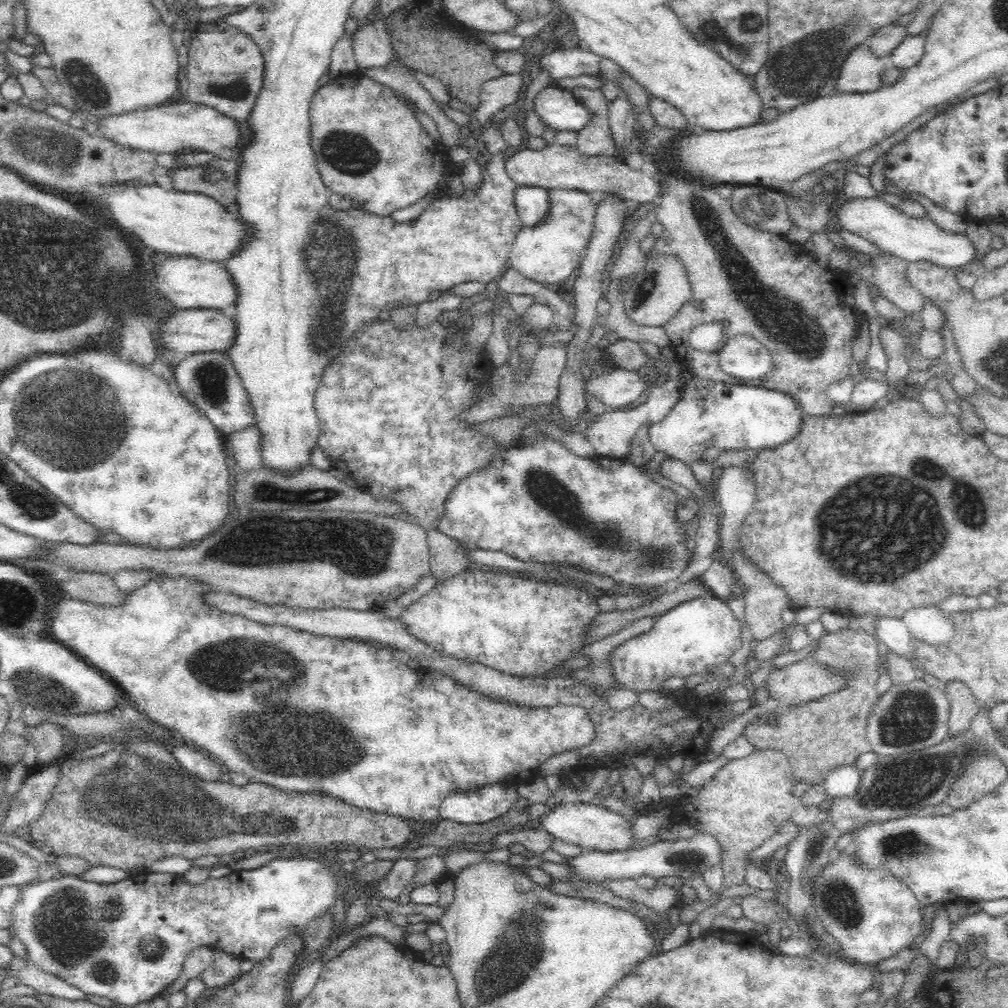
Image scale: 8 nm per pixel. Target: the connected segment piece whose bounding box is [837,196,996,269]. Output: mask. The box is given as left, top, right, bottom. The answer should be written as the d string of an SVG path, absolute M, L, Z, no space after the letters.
M876 197L843 201L838 210L837 222L842 228L859 234L884 251L906 262L928 261L948 269L970 265L982 268L990 252L996 249L978 250L976 243L965 232L948 232L935 224L930 217L913 218L893 208Z

